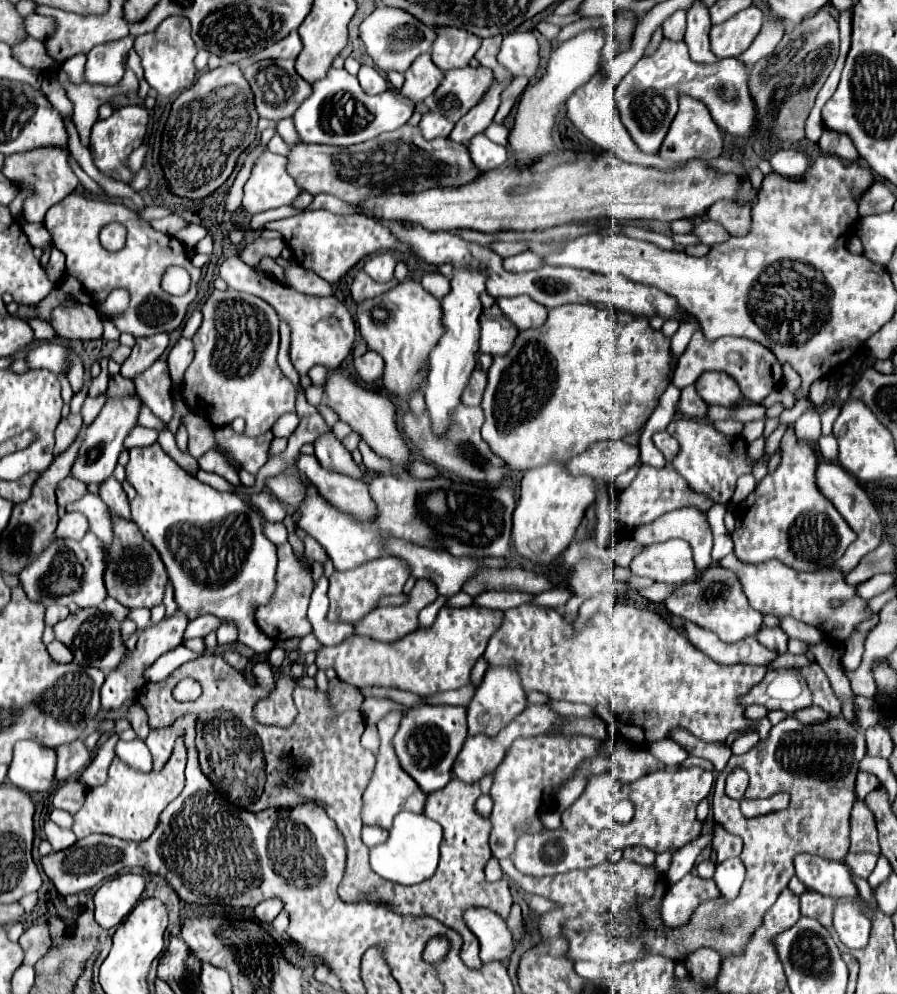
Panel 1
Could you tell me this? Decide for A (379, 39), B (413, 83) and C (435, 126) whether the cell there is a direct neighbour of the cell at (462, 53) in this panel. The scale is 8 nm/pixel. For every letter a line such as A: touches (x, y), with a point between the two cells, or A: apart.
A: touches (433, 39)
B: touches (435, 63)
C: apart

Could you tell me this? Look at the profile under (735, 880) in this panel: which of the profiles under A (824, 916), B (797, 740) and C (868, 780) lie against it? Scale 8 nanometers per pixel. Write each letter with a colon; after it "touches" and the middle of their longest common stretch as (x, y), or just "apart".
A: apart
B: touches (741, 885)
C: apart

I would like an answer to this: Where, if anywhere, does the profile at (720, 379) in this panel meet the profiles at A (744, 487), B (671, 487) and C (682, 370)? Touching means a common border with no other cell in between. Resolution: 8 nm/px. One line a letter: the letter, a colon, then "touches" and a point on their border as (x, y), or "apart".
A: apart
B: apart
C: touches (723, 372)

